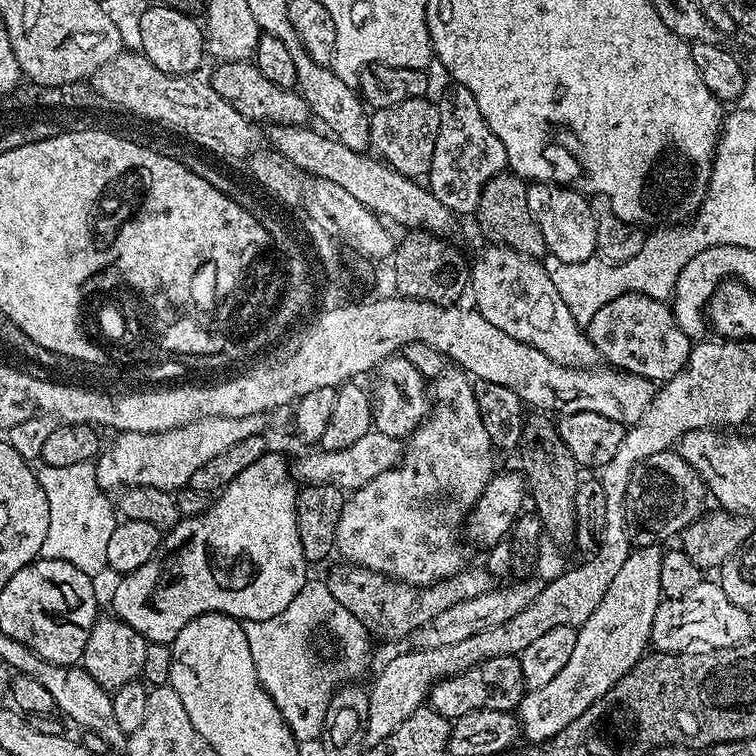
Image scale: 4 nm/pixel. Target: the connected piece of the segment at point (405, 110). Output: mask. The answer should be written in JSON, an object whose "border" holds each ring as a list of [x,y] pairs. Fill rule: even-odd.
{"border":[[[419,96],[410,102],[398,102],[398,106],[378,108],[371,113],[368,121],[370,144],[373,149],[376,147],[375,155],[403,176],[427,177],[432,165],[434,146],[438,142],[440,110],[430,101]]]}

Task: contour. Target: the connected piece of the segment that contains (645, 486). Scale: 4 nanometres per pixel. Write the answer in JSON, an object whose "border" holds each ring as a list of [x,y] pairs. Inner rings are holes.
{"border":[[[679,451],[656,452],[650,458],[641,460],[634,466],[630,482],[626,486],[626,526],[629,540],[636,548],[651,548],[659,545],[659,540],[664,540],[667,536],[682,533],[705,514],[704,496],[706,500],[704,479],[680,457]]]}

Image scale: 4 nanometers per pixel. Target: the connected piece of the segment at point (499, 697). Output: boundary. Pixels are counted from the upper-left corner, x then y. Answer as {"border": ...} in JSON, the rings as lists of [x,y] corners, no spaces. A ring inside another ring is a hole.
{"border":[[[499,656],[475,664],[456,676],[448,676],[432,685],[427,703],[438,715],[444,716],[449,722],[456,720],[462,714],[474,710],[498,710],[512,712],[519,709],[520,700],[525,694],[524,679],[520,669],[520,661],[514,656]]]}

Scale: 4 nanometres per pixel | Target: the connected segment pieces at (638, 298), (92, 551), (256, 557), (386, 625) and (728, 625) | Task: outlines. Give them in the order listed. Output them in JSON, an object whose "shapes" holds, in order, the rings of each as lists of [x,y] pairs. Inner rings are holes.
{"shapes":[[[[627,292],[602,306],[594,318],[586,325],[586,333],[590,342],[597,348],[599,359],[605,365],[619,371],[626,372],[630,376],[641,376],[653,382],[666,382],[674,378],[686,366],[689,354],[692,353],[693,341],[682,334],[676,320],[672,316],[672,309],[663,300],[655,300],[647,296],[645,292]]],[[[91,463],[78,466],[50,466],[44,464],[36,472],[42,490],[46,490],[46,498],[50,506],[50,530],[46,530],[46,542],[42,542],[40,556],[46,560],[70,562],[70,566],[78,566],[87,576],[99,577],[100,571],[108,568],[106,562],[106,546],[110,542],[110,534],[114,534],[118,523],[118,512],[111,499],[107,500],[105,489],[98,486],[96,470]]],[[[275,450],[265,452],[262,458],[246,466],[204,512],[183,517],[173,528],[167,529],[155,560],[117,579],[120,581],[112,592],[111,608],[116,619],[124,620],[151,643],[171,645],[182,626],[207,612],[221,612],[241,622],[268,619],[281,613],[310,579],[310,565],[302,552],[302,538],[298,536],[297,491],[298,484],[293,469],[292,472],[288,469],[287,458]]],[[[480,564],[474,568],[466,566],[446,579],[423,586],[402,583],[367,568],[341,565],[332,567],[325,575],[328,590],[340,605],[360,620],[370,635],[386,640],[407,639],[414,630],[442,614],[443,610],[468,598],[489,593],[496,586],[495,579]],[[480,580],[484,580],[484,588],[480,588]]],[[[699,582],[686,594],[674,599],[661,599],[654,614],[651,647],[657,652],[694,652],[714,648],[733,648],[749,639],[748,615],[726,598],[719,583]]]]}

